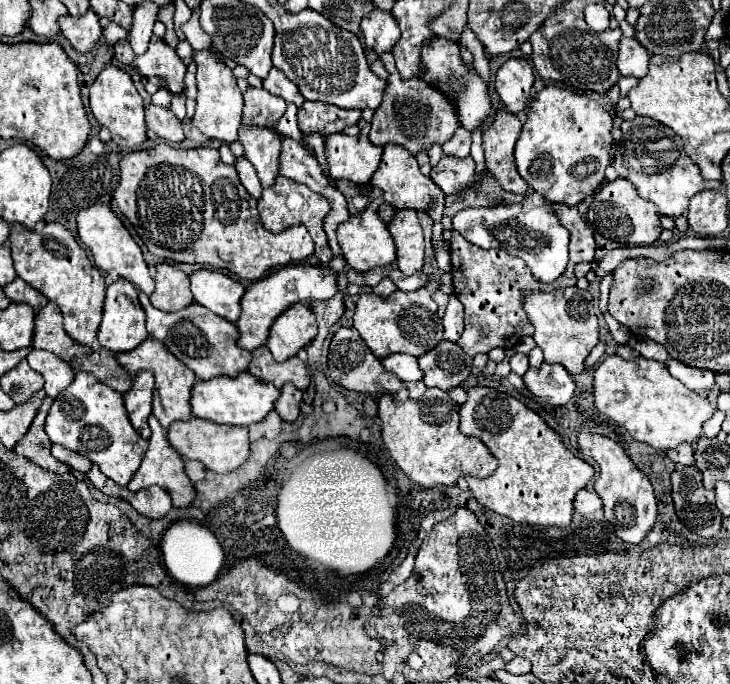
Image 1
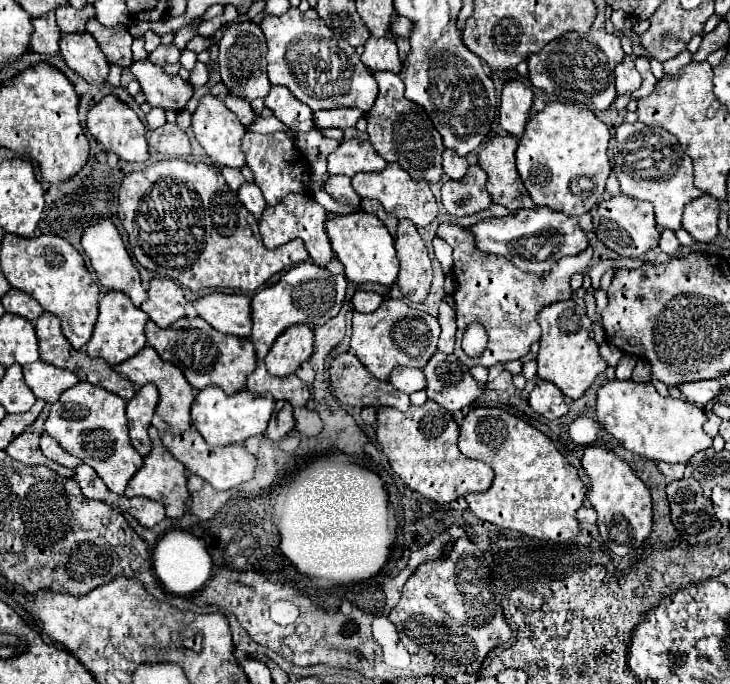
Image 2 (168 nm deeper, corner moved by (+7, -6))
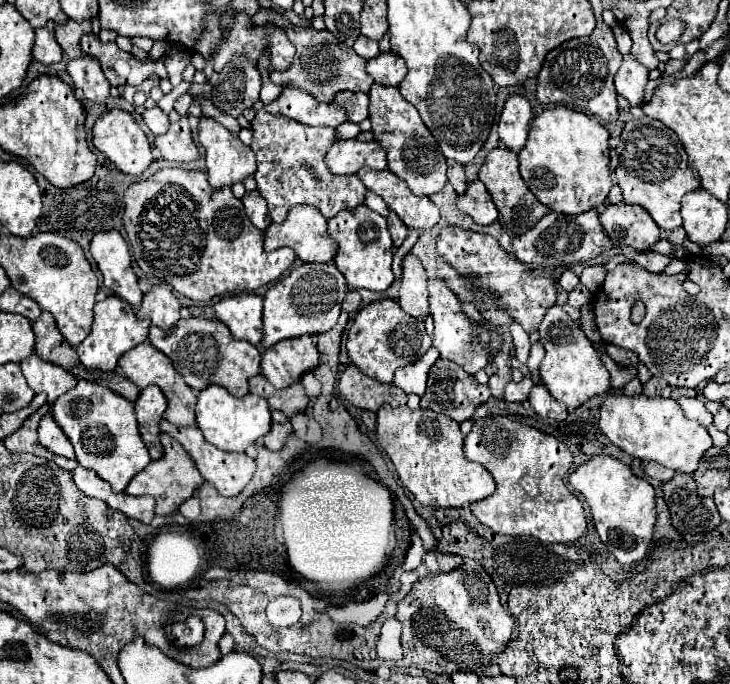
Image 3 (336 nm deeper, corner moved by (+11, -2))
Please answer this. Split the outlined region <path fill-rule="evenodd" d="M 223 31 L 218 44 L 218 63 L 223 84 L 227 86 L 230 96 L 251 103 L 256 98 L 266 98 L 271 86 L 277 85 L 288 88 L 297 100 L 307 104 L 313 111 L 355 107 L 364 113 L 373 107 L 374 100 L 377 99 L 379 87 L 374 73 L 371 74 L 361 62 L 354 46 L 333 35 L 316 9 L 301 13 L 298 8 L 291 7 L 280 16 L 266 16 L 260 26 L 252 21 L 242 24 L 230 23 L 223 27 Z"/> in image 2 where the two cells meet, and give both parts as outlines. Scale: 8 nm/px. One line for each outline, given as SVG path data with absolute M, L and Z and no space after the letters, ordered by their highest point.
M291 7L280 16L266 16L260 28L268 46L267 74L271 85L288 88L313 111L355 107L366 113L373 107L379 93L374 73L361 62L354 46L333 35L316 9L301 13Z
M252 21L242 24L230 23L223 27L223 31L223 36L218 44L218 63L228 94L250 103L256 98L266 98L272 85L267 74L266 52L268 52L268 46L260 26Z

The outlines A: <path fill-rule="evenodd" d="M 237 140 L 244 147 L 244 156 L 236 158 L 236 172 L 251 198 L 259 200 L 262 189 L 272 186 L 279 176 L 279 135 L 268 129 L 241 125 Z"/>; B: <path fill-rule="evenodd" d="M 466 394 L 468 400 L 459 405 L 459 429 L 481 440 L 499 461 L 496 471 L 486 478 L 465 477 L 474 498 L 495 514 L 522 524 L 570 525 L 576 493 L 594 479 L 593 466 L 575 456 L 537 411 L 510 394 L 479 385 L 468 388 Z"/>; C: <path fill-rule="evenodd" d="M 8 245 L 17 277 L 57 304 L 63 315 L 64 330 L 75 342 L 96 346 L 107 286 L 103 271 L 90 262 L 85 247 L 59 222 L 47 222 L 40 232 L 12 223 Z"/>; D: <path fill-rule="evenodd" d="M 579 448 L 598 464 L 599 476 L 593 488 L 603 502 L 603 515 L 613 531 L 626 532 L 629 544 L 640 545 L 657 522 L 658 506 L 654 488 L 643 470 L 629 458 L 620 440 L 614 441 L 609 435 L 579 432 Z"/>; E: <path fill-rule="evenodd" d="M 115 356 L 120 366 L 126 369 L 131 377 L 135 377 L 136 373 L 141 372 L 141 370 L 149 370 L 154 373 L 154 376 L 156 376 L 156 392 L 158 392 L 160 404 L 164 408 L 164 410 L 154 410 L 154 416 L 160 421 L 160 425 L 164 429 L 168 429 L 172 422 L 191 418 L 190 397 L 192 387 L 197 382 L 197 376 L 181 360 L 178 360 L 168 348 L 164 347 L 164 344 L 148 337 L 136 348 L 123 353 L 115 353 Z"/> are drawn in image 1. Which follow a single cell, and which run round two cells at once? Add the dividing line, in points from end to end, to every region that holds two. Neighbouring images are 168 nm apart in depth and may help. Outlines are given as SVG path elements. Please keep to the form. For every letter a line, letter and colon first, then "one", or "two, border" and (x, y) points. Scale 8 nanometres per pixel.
A: two, border (243, 156), (254, 168), (260, 185), (263, 188)
B: one
C: one
D: one
E: one

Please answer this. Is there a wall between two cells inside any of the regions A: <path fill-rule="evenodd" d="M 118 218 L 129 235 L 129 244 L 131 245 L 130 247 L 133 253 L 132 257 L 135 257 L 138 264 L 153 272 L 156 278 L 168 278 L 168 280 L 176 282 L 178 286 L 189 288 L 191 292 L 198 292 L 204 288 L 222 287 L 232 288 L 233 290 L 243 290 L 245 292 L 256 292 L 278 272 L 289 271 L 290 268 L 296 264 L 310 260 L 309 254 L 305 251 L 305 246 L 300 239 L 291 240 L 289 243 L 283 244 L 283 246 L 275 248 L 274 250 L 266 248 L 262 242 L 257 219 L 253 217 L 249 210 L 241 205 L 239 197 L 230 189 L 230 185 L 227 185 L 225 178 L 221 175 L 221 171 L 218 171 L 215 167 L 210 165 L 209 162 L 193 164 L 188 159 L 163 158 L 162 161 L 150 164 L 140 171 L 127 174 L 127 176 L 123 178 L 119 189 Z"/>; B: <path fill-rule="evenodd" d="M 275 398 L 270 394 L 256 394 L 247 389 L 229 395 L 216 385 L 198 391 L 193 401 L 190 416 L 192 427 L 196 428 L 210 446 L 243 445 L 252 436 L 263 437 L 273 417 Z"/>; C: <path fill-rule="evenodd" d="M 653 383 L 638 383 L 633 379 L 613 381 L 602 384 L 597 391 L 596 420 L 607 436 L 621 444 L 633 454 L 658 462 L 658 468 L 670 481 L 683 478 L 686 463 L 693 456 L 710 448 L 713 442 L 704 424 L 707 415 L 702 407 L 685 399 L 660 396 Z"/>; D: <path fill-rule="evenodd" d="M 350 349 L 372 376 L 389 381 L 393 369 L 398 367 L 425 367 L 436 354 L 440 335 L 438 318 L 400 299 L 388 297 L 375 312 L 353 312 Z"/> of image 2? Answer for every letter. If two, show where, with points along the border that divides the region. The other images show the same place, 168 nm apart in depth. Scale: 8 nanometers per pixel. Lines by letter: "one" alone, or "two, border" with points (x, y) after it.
A: one
B: one
C: two, border (658, 463), (660, 461), (685, 463)
D: one

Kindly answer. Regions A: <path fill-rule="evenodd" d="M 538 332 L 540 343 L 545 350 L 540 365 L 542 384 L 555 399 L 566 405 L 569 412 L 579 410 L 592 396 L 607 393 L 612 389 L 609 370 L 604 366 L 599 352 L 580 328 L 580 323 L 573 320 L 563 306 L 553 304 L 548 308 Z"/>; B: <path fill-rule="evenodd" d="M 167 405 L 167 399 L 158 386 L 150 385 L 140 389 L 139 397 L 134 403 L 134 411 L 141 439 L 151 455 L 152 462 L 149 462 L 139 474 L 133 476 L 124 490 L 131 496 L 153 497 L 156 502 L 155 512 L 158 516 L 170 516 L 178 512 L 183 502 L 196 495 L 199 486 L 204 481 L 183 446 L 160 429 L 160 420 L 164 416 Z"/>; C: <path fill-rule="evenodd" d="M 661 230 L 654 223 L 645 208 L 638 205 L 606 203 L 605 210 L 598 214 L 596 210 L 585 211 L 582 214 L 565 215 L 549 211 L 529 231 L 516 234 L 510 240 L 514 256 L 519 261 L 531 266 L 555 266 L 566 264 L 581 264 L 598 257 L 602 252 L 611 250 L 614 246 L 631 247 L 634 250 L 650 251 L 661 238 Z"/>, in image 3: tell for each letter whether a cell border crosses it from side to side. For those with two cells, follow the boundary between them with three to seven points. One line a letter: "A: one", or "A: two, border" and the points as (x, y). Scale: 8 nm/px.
A: one
B: two, border (161, 430), (158, 439), (162, 446), (162, 453), (159, 458), (152, 460)
C: two, border (598, 214), (601, 227), (614, 245)

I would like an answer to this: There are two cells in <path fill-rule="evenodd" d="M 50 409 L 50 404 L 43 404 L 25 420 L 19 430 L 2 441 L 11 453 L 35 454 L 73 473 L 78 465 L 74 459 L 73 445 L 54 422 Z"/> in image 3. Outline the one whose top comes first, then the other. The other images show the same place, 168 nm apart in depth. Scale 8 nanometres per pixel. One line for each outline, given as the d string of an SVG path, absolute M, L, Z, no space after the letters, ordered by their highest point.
M48 403L43 404L40 408L31 414L19 430L13 432L2 440L7 447L7 450L11 453L28 453L40 456L40 458L46 458L50 462L55 462L57 466L60 466L62 470L67 470L73 473L78 463L76 459L68 459L46 450L38 442L38 426L41 418L45 416L45 413L50 413L51 405Z
M45 413L38 426L38 442L46 450L64 458L74 459L73 445L58 424L54 422L52 413Z

